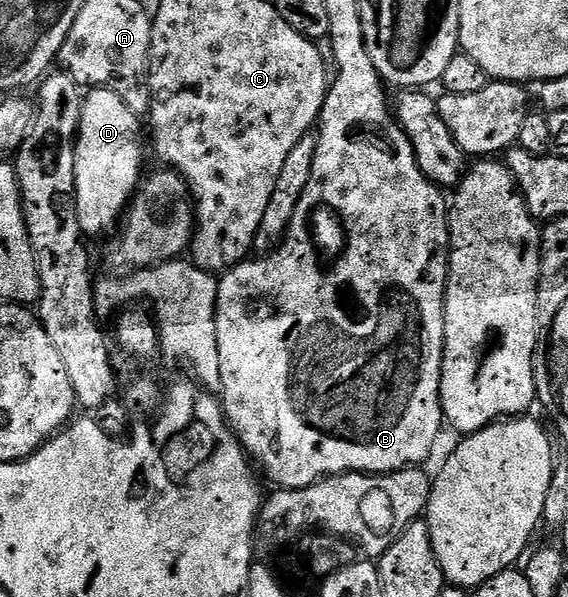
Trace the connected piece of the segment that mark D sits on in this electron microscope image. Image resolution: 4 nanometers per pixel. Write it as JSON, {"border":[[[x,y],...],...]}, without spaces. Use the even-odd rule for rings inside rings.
{"border":[[[97,87],[84,95],[80,132],[76,134],[74,185],[76,186],[76,216],[80,222],[81,232],[85,236],[108,235],[112,230],[115,232],[118,224],[125,218],[132,196],[136,194],[142,182],[140,166],[144,163],[144,151],[140,148],[140,123],[136,119],[139,119],[137,112],[128,106],[121,92],[107,87]]]}

